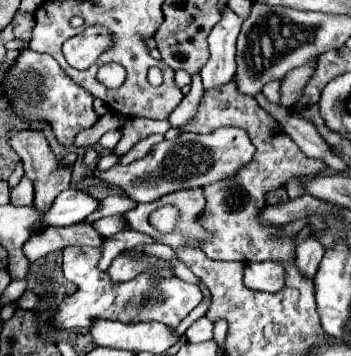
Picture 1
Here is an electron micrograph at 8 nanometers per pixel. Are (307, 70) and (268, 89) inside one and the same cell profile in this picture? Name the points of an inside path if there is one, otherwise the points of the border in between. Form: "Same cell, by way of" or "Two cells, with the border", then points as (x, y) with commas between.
Two cells, with the border (280, 81), (281, 85), (279, 92), (281, 95), (281, 106)

